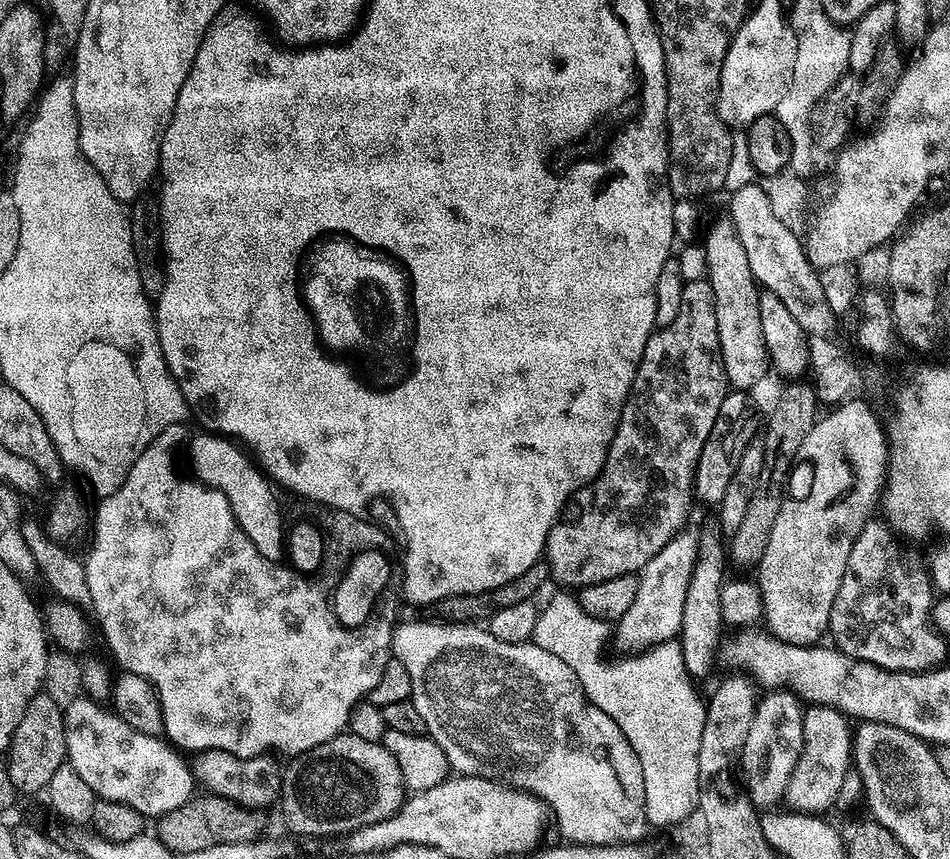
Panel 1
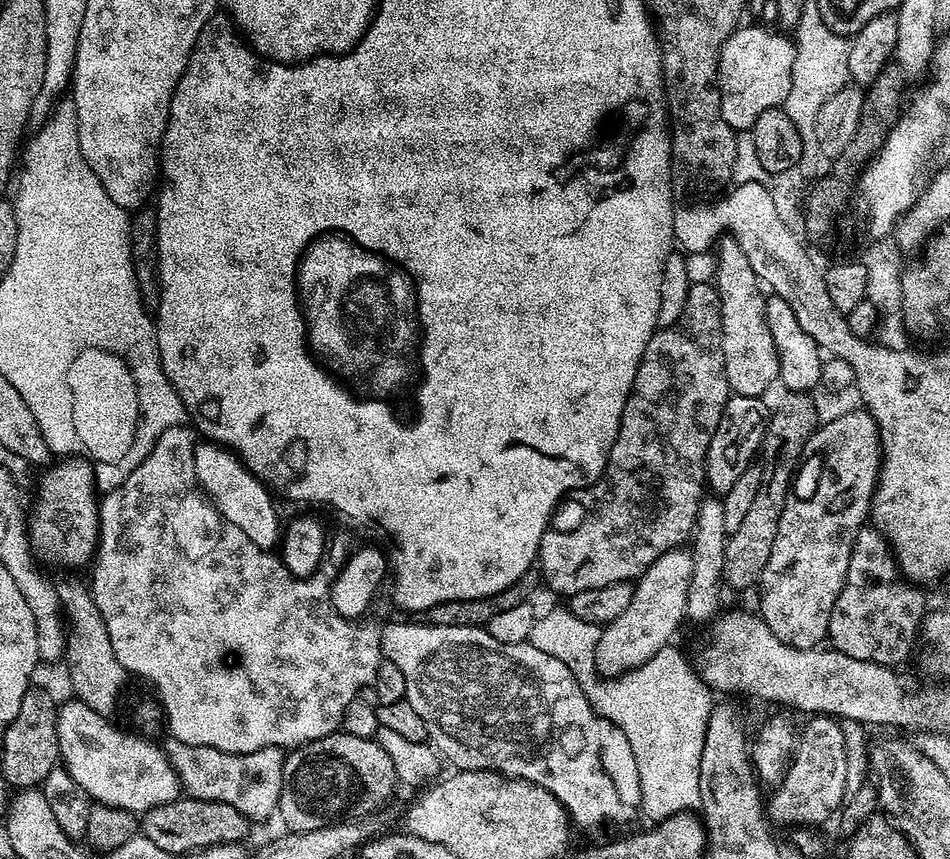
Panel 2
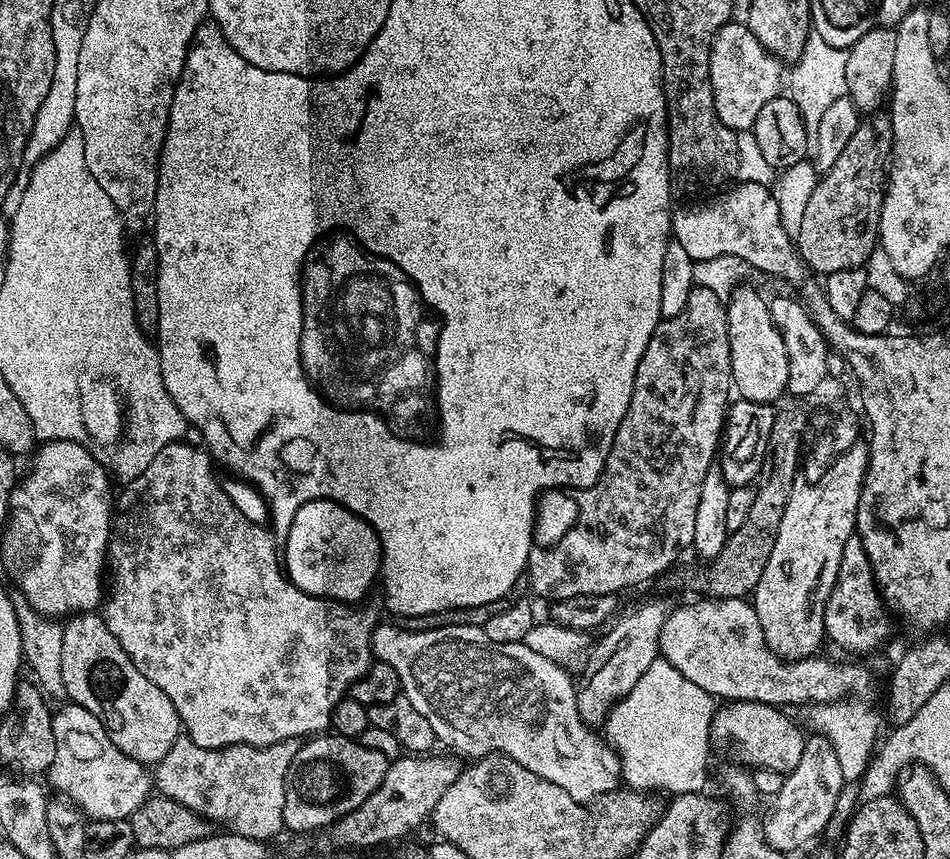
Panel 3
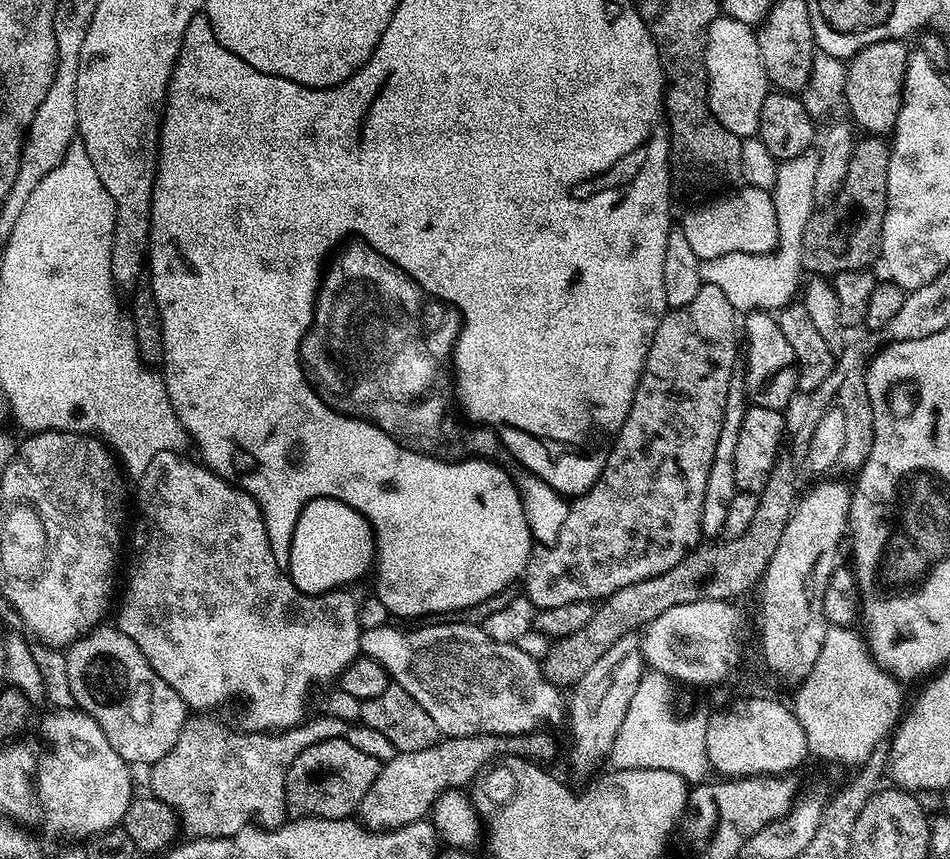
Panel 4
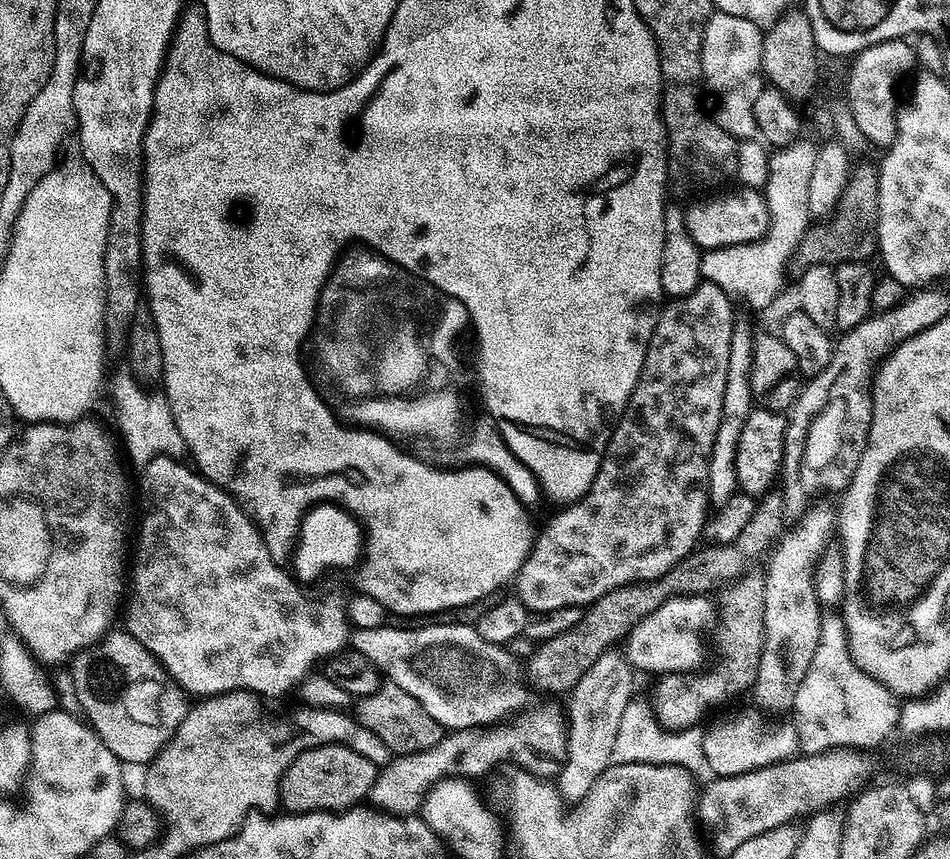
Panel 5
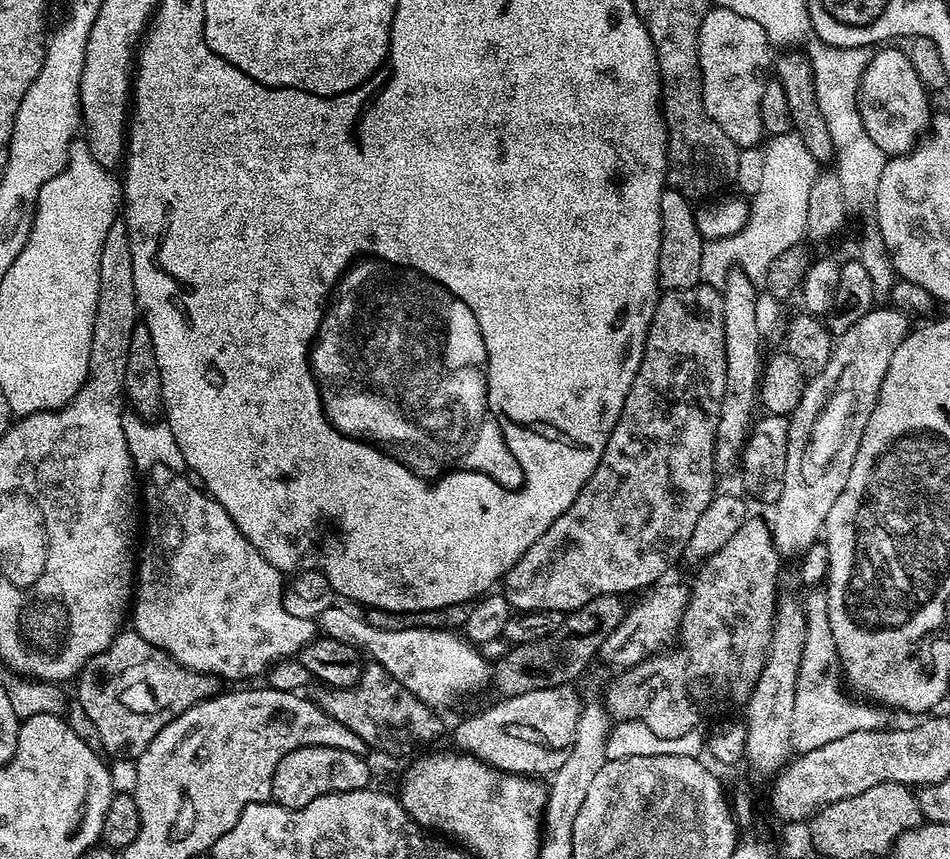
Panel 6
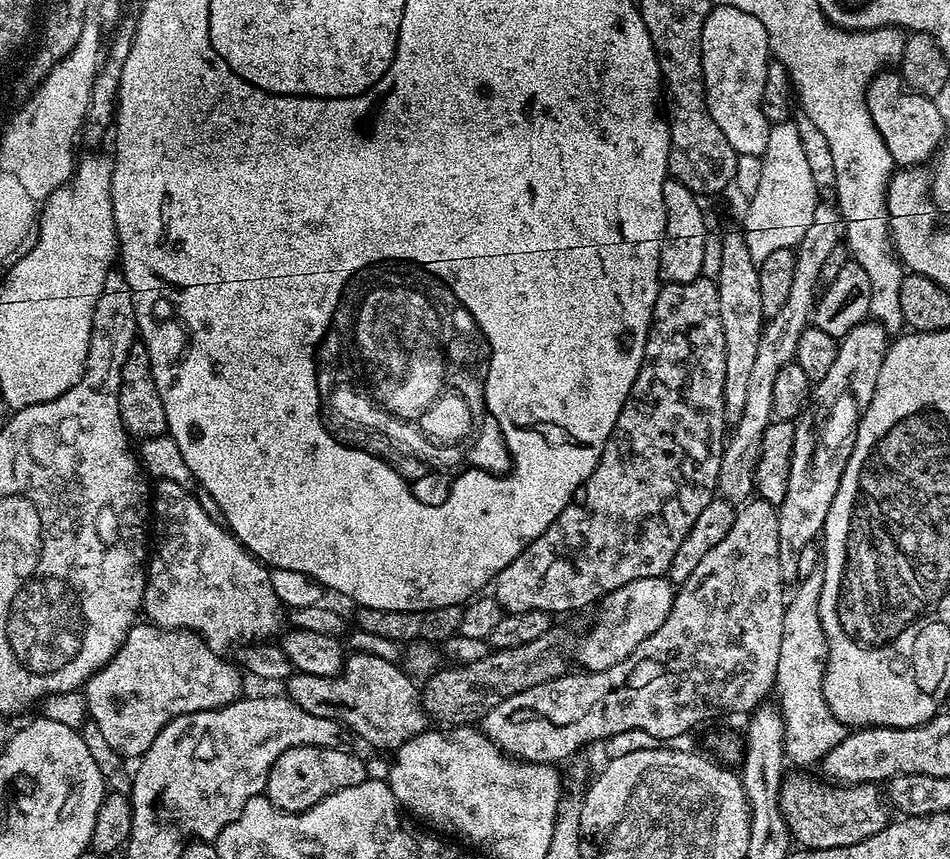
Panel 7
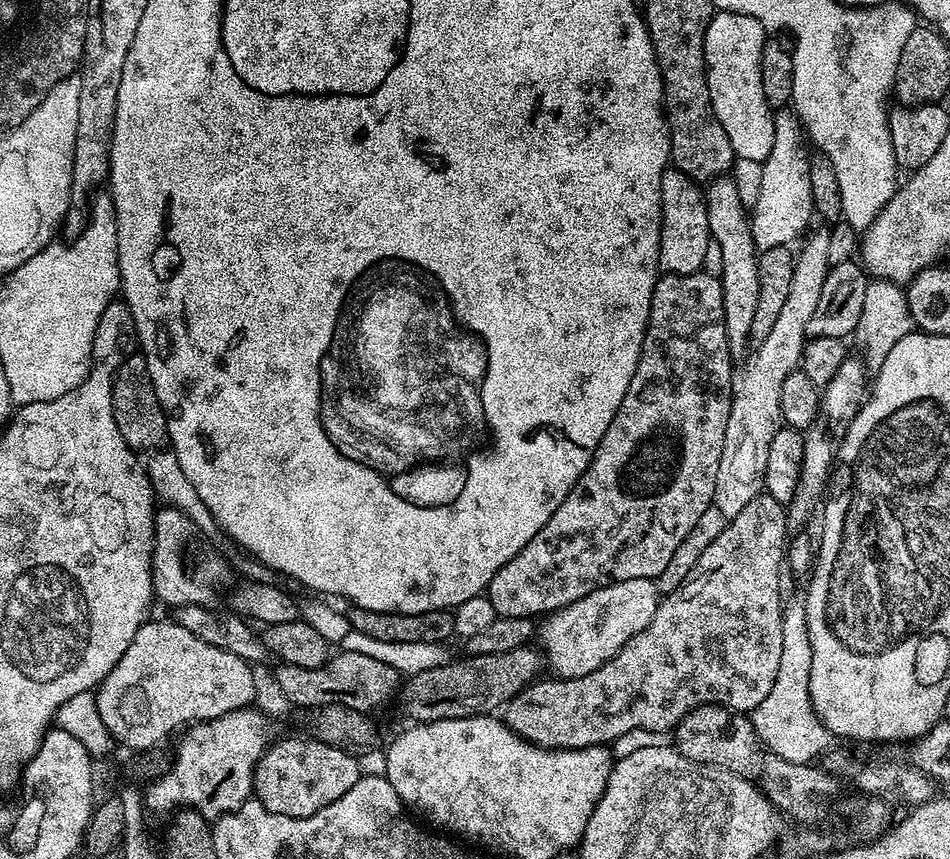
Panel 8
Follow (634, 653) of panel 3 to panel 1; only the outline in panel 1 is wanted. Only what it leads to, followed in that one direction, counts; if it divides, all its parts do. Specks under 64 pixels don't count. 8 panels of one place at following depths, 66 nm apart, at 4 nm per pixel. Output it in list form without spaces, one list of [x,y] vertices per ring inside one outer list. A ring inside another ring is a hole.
[[[685,530],[677,534],[650,562],[638,573],[638,594],[630,610],[614,625],[614,640],[624,650],[647,650],[655,644],[664,644],[667,640],[676,640],[682,626],[682,605],[686,603],[686,586],[694,574],[694,562],[700,546],[700,536]]]

